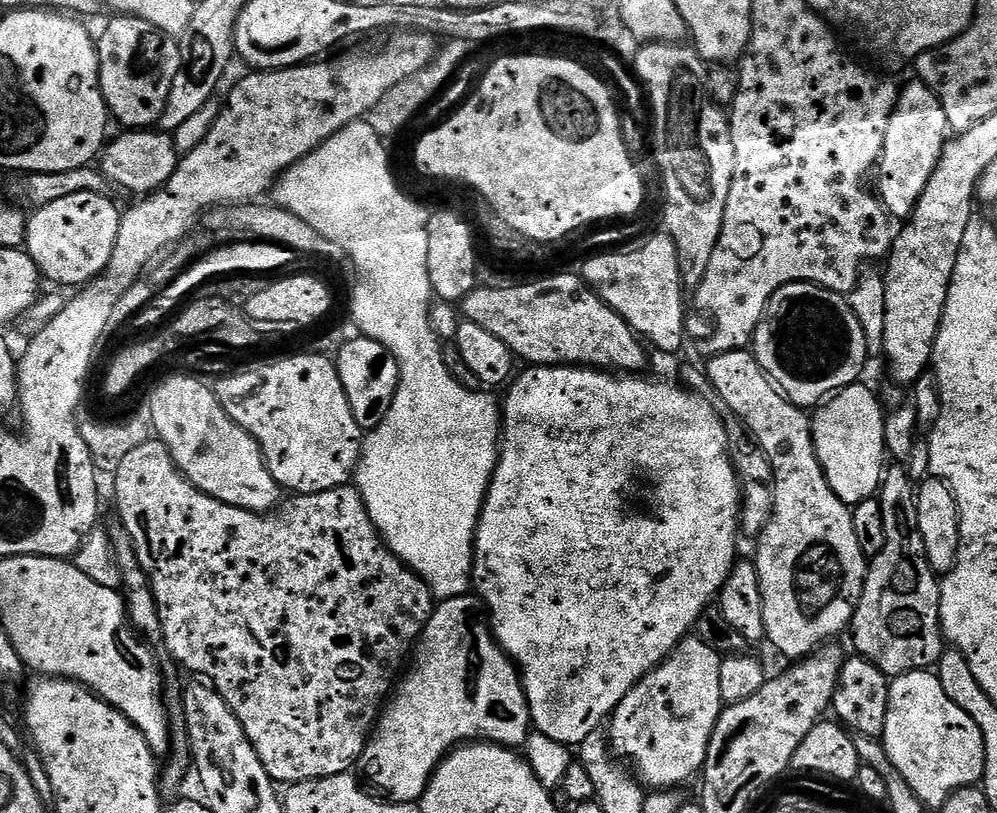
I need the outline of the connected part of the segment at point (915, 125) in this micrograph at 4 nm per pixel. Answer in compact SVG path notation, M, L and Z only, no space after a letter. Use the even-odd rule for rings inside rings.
M912 78L908 85L900 88L894 114L890 114L890 123L886 128L881 161L876 168L876 192L885 211L893 219L905 220L911 216L930 175L941 160L949 130L946 110L942 110L936 95L920 79Z

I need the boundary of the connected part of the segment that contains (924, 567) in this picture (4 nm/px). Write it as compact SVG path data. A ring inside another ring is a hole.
M899 466L889 467L878 493L882 522L886 526L886 542L879 554L871 557L862 598L850 625L850 637L852 636L852 644L856 647L853 649L874 666L878 666L878 670L882 670L882 674L889 678L935 669L946 651L946 636L940 627L941 581L927 560L922 535L919 534L916 496L917 489L907 471Z

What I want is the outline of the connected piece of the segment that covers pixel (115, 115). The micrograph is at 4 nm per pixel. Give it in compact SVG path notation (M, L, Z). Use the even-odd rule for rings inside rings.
M123 14L113 15L113 20L98 36L100 54L100 89L104 95L104 103L108 106L111 119L116 120L128 130L148 130L159 121L162 110L166 110L166 102L170 98L170 88L174 86L174 78L178 78L180 69L186 60L182 55L182 44L175 36L169 36L158 26L137 16Z

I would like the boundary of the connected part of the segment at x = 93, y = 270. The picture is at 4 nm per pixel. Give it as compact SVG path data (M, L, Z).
M104 192L69 194L35 209L26 222L26 251L40 267L41 277L56 284L84 286L108 267L118 242L122 215L114 201Z

